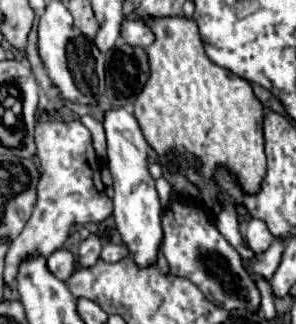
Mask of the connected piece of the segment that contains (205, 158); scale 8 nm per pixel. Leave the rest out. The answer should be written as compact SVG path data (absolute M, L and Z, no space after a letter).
M184 16L174 18L156 18L150 20L148 26L156 32L156 42L146 50L152 72L144 92L134 102L134 116L140 122L146 142L168 162L176 162L178 172L184 174L194 186L198 186L200 194L208 196L222 206L220 188L214 180L214 172L218 168L234 174L238 186L246 194L258 194L260 184L266 176L266 156L264 156L264 138L262 138L262 120L264 108L262 102L254 96L250 84L244 78L238 78L230 70L214 64L202 46L198 28L194 20L186 20Z

